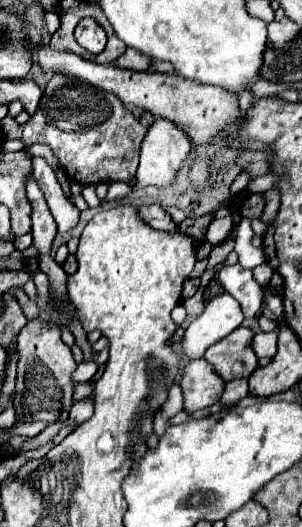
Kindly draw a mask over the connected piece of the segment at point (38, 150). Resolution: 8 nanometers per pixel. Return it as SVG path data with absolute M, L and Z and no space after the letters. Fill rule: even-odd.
M33 144L33 146L25 146L23 150L25 150L29 156L43 156L55 170L59 170L59 162L57 162L57 158L53 156L53 152L51 152L49 146L45 146L45 144Z

